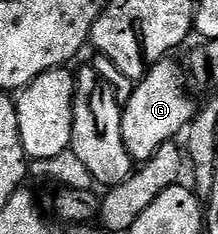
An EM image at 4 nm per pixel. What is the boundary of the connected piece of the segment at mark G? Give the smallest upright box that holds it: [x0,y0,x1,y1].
[121,59,195,162]

